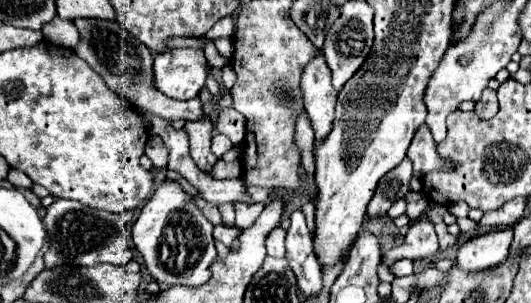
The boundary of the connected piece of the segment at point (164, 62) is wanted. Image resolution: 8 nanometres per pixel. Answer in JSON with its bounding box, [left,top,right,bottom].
[154,48,210,98]

